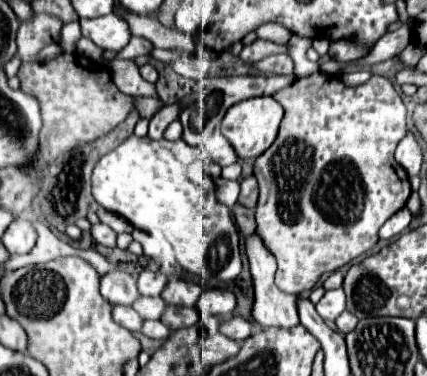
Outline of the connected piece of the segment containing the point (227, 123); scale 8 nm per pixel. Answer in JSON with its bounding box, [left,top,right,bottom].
[222,97,284,159]

